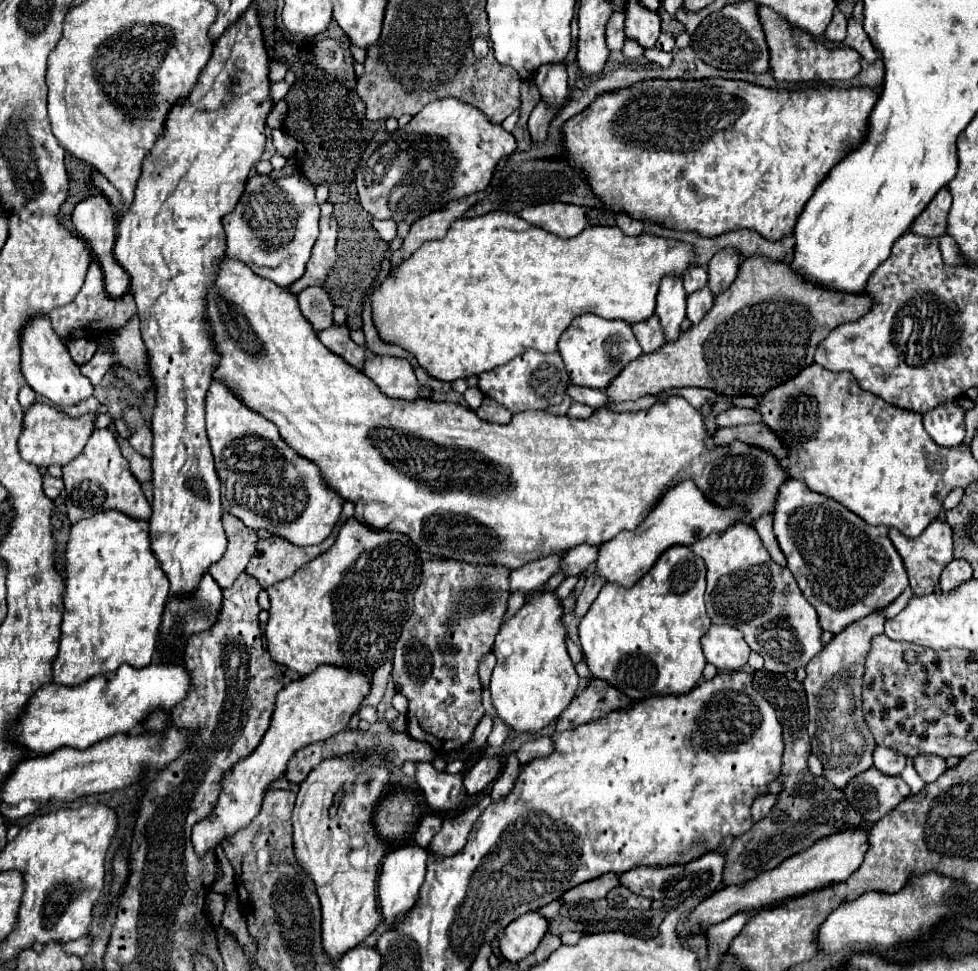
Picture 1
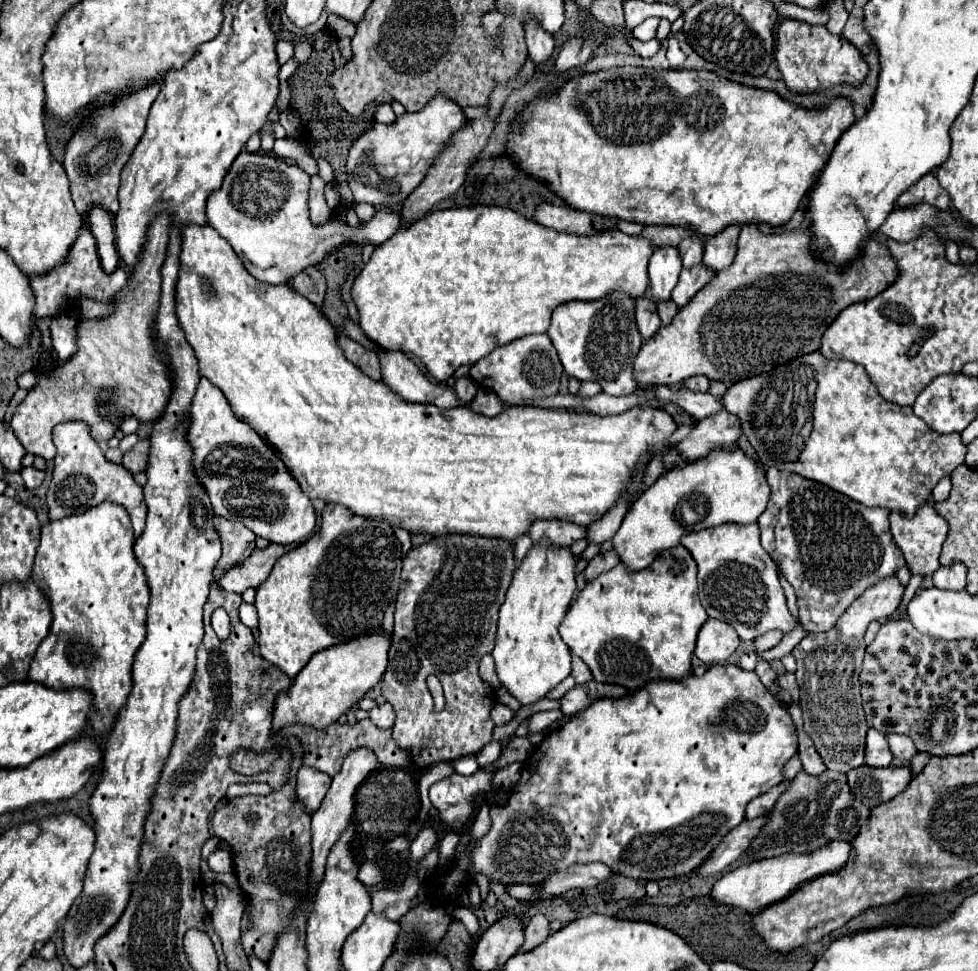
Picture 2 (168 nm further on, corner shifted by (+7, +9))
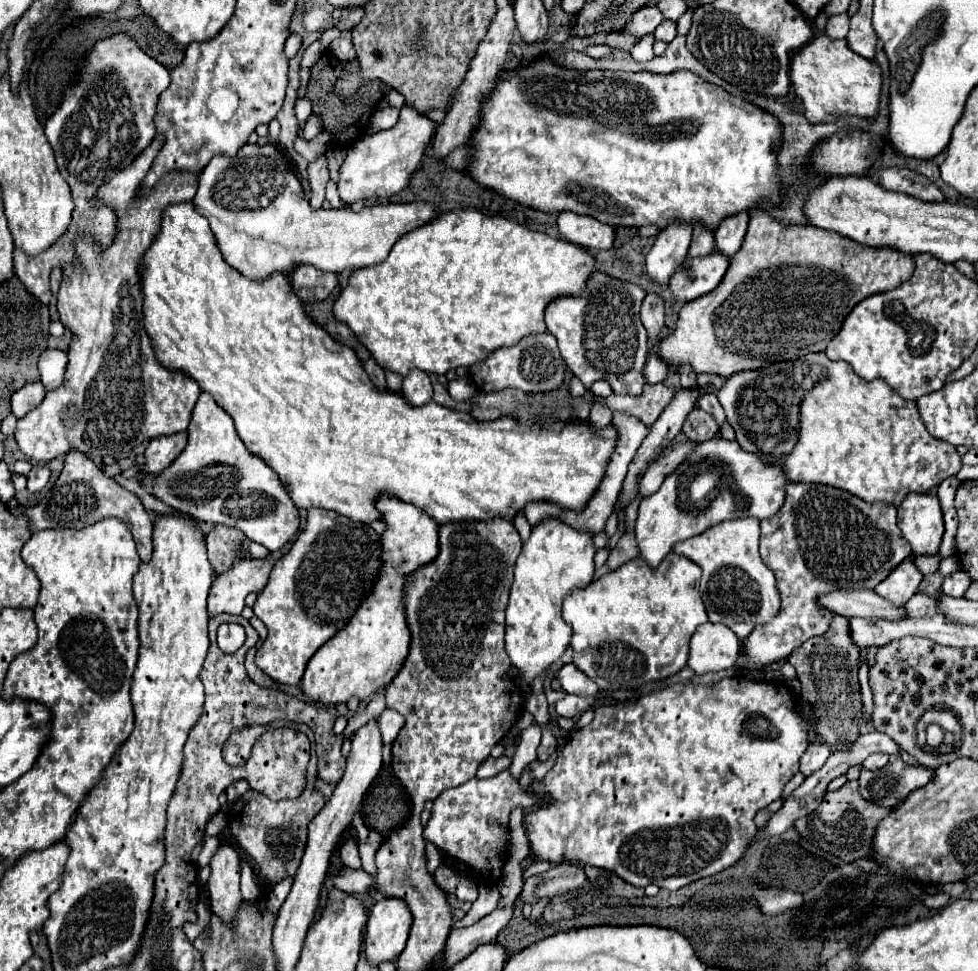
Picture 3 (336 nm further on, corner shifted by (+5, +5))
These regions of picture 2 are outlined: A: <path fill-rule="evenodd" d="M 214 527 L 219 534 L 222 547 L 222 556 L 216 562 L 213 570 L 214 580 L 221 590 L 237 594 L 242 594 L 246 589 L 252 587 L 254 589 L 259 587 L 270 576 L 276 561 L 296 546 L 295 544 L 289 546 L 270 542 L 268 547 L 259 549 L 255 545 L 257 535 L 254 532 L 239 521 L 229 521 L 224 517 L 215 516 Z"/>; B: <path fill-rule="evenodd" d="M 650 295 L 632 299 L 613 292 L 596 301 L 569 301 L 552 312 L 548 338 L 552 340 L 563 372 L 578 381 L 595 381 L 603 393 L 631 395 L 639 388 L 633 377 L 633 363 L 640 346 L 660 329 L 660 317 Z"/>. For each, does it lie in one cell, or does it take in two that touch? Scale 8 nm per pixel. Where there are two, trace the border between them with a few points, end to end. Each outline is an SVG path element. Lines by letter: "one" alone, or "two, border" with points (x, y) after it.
A: two, border (255, 546), (242, 562), (232, 566), (216, 581)
B: two, border (635, 300), (634, 320), (643, 341)

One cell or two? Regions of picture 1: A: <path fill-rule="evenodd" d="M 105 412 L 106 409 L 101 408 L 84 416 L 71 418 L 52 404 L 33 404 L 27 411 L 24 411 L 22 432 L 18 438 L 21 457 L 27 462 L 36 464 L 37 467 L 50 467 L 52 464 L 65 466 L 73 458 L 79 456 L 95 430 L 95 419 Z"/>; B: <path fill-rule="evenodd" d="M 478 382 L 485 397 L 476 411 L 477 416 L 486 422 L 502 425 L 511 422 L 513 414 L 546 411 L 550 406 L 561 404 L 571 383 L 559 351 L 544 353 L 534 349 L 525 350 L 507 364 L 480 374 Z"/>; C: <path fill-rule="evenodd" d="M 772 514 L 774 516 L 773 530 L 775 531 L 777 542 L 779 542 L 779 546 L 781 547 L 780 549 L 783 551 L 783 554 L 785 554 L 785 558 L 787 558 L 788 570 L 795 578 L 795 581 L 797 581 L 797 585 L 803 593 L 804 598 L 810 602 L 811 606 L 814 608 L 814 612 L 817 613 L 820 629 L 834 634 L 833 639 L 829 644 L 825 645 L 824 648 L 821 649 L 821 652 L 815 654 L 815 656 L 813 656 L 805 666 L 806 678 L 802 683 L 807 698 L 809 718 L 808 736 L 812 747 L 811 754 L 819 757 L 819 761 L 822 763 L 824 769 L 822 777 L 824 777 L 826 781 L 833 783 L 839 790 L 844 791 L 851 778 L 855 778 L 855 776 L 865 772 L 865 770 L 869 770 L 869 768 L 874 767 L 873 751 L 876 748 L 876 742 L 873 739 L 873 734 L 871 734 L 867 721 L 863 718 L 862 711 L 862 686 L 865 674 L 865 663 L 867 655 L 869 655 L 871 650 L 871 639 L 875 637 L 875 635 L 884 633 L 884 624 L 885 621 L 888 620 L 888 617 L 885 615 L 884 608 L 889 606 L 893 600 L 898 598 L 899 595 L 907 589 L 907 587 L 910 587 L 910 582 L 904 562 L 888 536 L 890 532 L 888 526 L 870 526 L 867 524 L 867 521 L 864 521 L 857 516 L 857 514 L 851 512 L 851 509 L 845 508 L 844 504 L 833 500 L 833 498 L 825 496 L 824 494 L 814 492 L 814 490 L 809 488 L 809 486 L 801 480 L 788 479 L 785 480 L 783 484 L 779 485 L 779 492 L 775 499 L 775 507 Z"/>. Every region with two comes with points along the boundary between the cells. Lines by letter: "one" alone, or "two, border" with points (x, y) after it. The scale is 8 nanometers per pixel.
A: one
B: two, border (485, 397), (488, 396), (496, 399), (512, 414)
C: two, border (883, 609), (875, 609), (870, 614), (857, 619), (834, 635)

